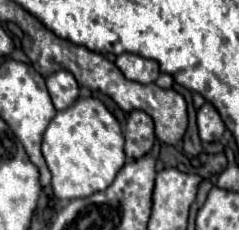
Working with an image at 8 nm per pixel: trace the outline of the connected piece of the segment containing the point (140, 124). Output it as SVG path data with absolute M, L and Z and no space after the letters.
M133 111L125 125L125 155L127 159L141 159L155 145L153 119L143 111Z

